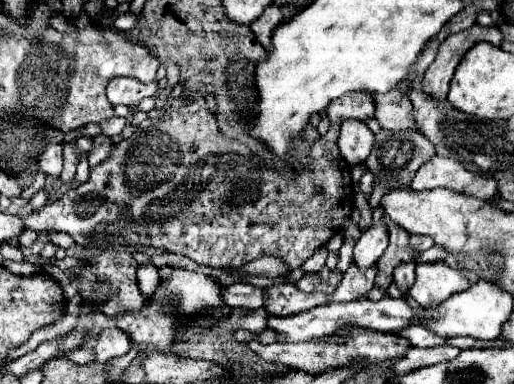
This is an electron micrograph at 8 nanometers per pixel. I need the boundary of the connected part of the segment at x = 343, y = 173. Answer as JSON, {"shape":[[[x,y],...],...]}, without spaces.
{"shape":[[[180,95],[162,109],[158,127],[138,129],[134,137],[116,143],[110,159],[94,167],[86,183],[70,189],[58,201],[24,215],[24,229],[34,229],[36,233],[62,231],[78,245],[90,249],[110,249],[116,245],[160,247],[208,267],[242,267],[264,255],[274,255],[284,259],[290,269],[296,269],[312,257],[318,247],[328,243],[352,211],[352,177],[336,145],[338,131],[340,127],[332,125],[328,133],[312,145],[308,165],[288,177],[266,167],[266,163],[238,139],[228,139],[218,129],[216,115],[208,109],[204,95]]]}

